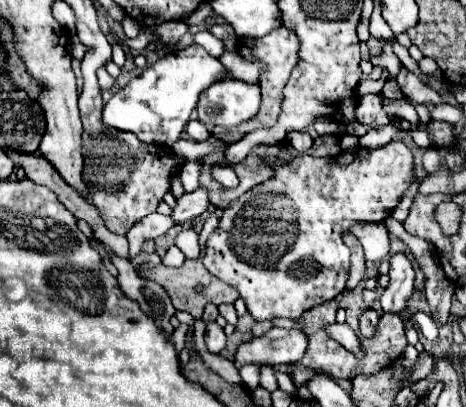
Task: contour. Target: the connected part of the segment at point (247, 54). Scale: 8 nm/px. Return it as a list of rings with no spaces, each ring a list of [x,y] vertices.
[[[279,28],[259,40],[251,40],[251,38],[241,38],[239,40],[239,54],[245,58],[245,60],[261,60],[267,64],[267,70],[261,74],[261,94],[263,94],[263,100],[261,100],[261,108],[259,108],[259,114],[241,124],[241,126],[235,126],[235,128],[213,128],[213,134],[225,142],[235,142],[235,140],[241,140],[247,132],[255,130],[255,128],[271,128],[277,124],[279,120],[279,112],[281,112],[281,104],[283,104],[283,88],[291,76],[291,70],[295,68],[297,60],[299,60],[299,38],[295,36],[295,32],[289,32],[289,28]]]

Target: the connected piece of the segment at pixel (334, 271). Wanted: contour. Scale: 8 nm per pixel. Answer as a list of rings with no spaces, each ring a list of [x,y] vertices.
[[[389,142],[387,146],[381,146],[381,148],[361,148],[361,146],[357,146],[355,152],[345,150],[345,152],[341,152],[335,158],[299,156],[293,162],[287,162],[287,164],[275,162],[275,176],[271,180],[267,180],[267,182],[251,188],[239,200],[231,202],[223,210],[223,216],[219,220],[217,230],[207,240],[207,254],[203,258],[203,264],[205,264],[205,268],[213,276],[217,276],[219,280],[223,280],[229,286],[233,286],[233,288],[239,290],[241,298],[247,304],[249,314],[257,322],[261,322],[261,320],[273,320],[273,318],[299,318],[305,310],[309,310],[309,308],[313,308],[317,304],[323,304],[327,300],[333,300],[335,296],[339,296],[345,290],[345,284],[347,284],[347,278],[349,278],[349,250],[343,244],[343,234],[347,230],[345,226],[353,226],[357,222],[383,222],[383,220],[387,220],[391,216],[393,208],[401,202],[401,196],[411,186],[411,182],[413,182],[413,154],[411,154],[411,150],[403,142]]]

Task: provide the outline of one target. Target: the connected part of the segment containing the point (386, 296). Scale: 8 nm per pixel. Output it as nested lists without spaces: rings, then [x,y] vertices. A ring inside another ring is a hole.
[[[395,254],[391,258],[391,270],[389,270],[391,282],[383,290],[379,302],[383,312],[401,312],[405,306],[409,306],[415,286],[415,270],[405,254]]]

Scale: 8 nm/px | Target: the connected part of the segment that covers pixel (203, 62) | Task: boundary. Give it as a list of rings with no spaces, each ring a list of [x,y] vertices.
[[[191,44],[177,54],[161,56],[153,66],[145,68],[141,76],[133,78],[125,88],[113,94],[103,108],[103,122],[105,126],[133,132],[143,142],[173,146],[187,126],[199,94],[227,76],[229,74],[219,58],[207,54],[199,44]]]

